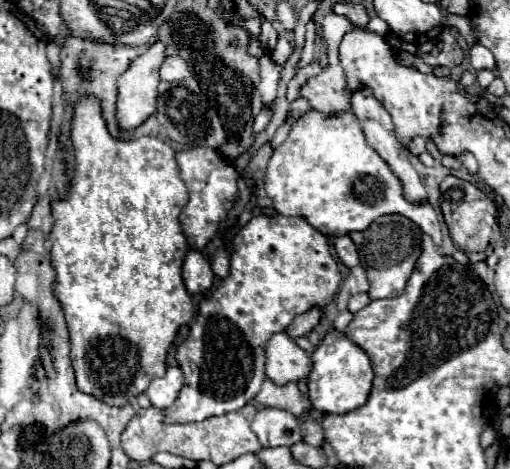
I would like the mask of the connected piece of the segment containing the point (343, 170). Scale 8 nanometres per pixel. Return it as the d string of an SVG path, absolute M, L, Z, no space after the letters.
M310 110L306 112L298 124L290 130L288 138L274 150L266 176L264 176L264 190L274 202L274 208L282 216L304 216L308 224L312 224L322 234L350 234L350 232L362 232L366 230L376 218L384 214L402 214L416 222L422 232L430 234L436 246L442 246L442 234L440 234L440 222L430 204L410 204L402 196L402 184L392 174L388 164L366 144L360 120L356 120L350 112L336 112L336 116L324 116L322 112Z

